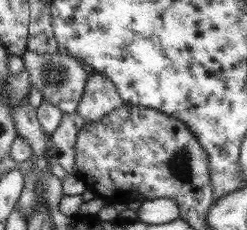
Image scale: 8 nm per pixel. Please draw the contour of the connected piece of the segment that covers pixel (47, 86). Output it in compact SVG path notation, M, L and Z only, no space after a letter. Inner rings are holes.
M27 49L20 54L20 58L30 87L33 86L41 94L42 100L56 106L62 113L73 116L87 82L87 73L79 64L80 61L62 51L37 54Z

